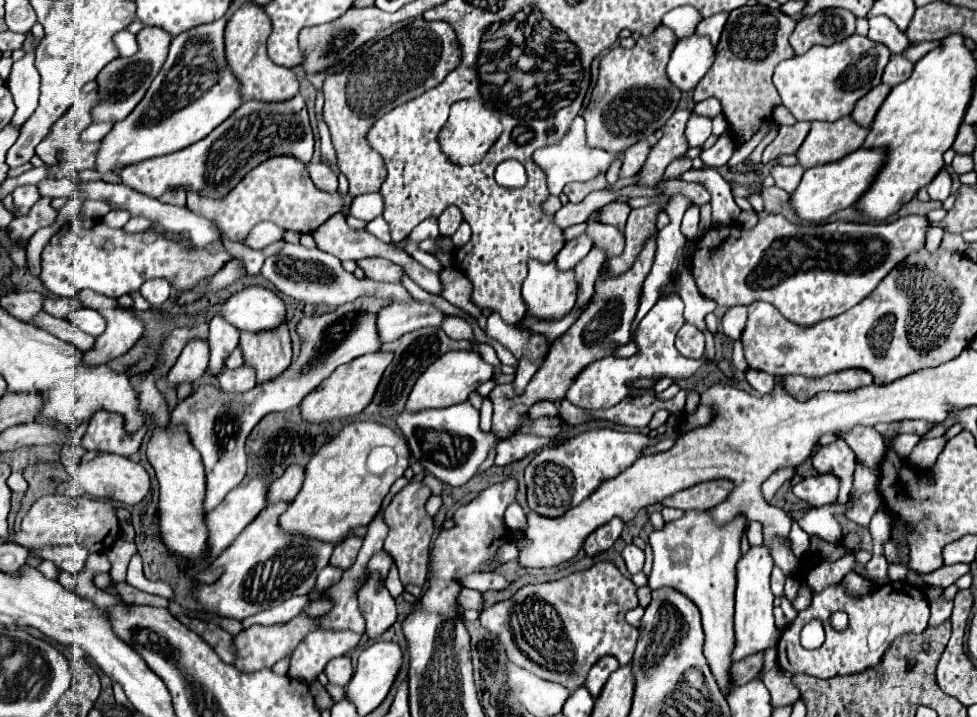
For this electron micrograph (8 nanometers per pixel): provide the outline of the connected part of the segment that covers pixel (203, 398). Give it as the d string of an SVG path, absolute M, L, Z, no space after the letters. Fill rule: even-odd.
M358 297L356 301L344 303L334 311L324 315L304 317L296 325L296 333L302 341L300 355L292 365L280 373L278 377L258 383L252 391L246 393L226 393L210 383L200 385L192 395L178 401L172 411L172 425L186 423L190 431L192 445L200 451L204 467L206 467L206 501L204 509L212 511L230 489L242 483L248 463L246 463L246 439L250 431L258 425L258 421L270 411L286 411L302 403L302 399L314 391L336 367L366 355L380 351L382 341L378 337L376 319L380 309L388 307L388 299L376 297ZM198 403L206 403L204 407L196 407Z

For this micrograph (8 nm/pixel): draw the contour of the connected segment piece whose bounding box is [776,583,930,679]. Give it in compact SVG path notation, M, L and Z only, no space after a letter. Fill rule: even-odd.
M840 583L830 585L824 591L814 593L814 601L812 601L810 609L806 609L804 615L798 615L784 629L780 643L776 647L778 649L778 665L780 665L780 669L784 669L788 673L806 673L806 675L814 675L818 679L860 673L868 667L878 665L878 661L882 659L884 651L888 649L888 645L892 643L894 637L904 635L904 633L922 633L928 627L928 619L930 619L930 607L928 607L924 591L916 589L908 583L904 583L900 587L880 587L868 595L862 595L862 597L848 595ZM834 611L848 613L848 629L846 631L838 633L830 625L830 613L834 613ZM814 617L824 621L826 641L820 649L806 651L800 645L798 635L800 635L802 627Z

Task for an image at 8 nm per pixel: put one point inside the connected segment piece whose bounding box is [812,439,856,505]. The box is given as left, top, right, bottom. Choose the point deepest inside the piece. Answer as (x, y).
(837, 458)

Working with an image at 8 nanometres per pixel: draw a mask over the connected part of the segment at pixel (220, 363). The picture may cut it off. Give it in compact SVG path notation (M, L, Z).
M216 315L210 321L210 333L208 333L208 343L210 343L210 363L208 371L216 375L220 367L224 367L224 361L228 359L228 353L238 347L240 331L230 325L222 315Z

